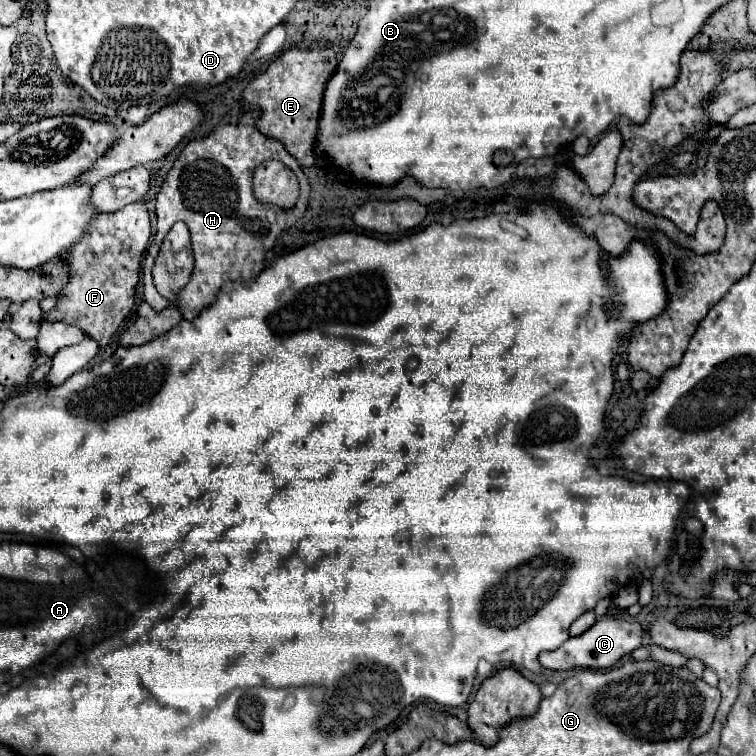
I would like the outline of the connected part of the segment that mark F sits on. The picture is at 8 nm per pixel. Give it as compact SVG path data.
M143 202L127 204L117 212L99 214L95 228L83 236L75 250L63 252L63 258L71 266L71 282L59 294L57 308L45 314L45 320L63 320L75 324L87 336L95 338L99 346L105 346L135 304L141 260L149 242L151 220Z

